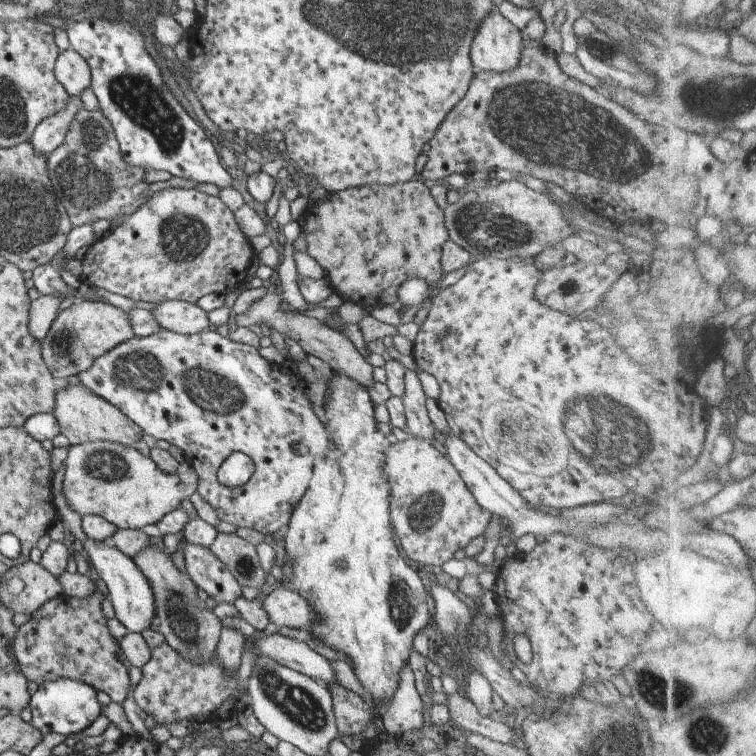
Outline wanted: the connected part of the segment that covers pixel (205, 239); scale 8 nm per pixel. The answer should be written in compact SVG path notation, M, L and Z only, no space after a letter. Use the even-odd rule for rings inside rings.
M165 188L151 194L122 224L95 240L81 259L81 283L102 288L131 299L159 303L181 300L196 304L206 294L227 294L246 278L253 254L248 239L241 233L229 208L215 196L197 189Z

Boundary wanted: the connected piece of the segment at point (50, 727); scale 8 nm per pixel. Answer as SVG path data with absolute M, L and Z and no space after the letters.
M68 677L41 682L37 686L37 690L29 696L27 706L31 712L30 725L41 736L49 733L56 733L63 736L77 734L89 727L100 716L102 707L99 706L97 701L97 692L91 686Z

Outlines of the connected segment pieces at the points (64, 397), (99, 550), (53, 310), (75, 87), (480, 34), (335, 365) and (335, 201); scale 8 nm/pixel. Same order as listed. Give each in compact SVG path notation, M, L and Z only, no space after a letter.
M71 380L65 388L55 392L53 398L54 404L51 414L57 420L60 434L68 440L71 446L85 442L108 441L133 447L137 440L142 440L141 430L137 424L131 422L111 402L93 394L91 388L87 390L85 384L81 386L79 382Z
M86 536L81 545L87 556L89 567L98 573L102 584L105 585L106 597L109 598L113 612L115 612L114 618L123 624L126 631L141 633L143 630L147 630L151 626L151 620L156 617L155 606L153 606L151 588L139 568L132 562L131 558L125 556L111 543L110 545L105 544L103 540L93 540L93 538Z
M39 294L39 297L29 302L28 326L29 334L41 343L43 336L47 334L51 322L60 312L60 299L55 294Z
M69 47L59 52L55 60L54 78L67 95L79 97L89 87L90 69L85 60Z
M493 8L477 26L468 56L475 71L504 72L517 66L522 48L520 31Z
M269 289L259 300L255 300L246 312L235 315L234 320L238 328L256 330L259 324L263 324L268 329L277 330L281 337L287 336L296 345L301 346L305 355L313 355L329 365L333 373L343 374L343 376L347 376L349 380L357 382L359 386L363 386L367 390L373 386L372 366L365 362L365 358L359 354L357 349L344 335L337 332L337 330L333 330L333 328L329 328L329 326L325 326L323 322L315 318L299 314L299 312L284 307L279 293L273 289Z
M412 180L403 184L393 184L389 187L377 187L377 186L365 186L365 187L353 187L341 190L339 192L329 193L327 200L319 202L319 204L307 205L307 208L303 211L304 225L299 226L300 232L303 233L305 242L307 244L306 253L311 257L322 269L324 273L323 279L327 281L332 292L337 294L339 298L343 298L345 301L349 301L358 307L373 308L375 306L391 305L396 301L395 288L408 280L409 278L421 278L429 284L429 282L439 281L443 278L442 268L440 264L441 250L443 244L448 241L447 230L445 230L443 209L439 208L431 195L429 190L419 182L419 180Z

